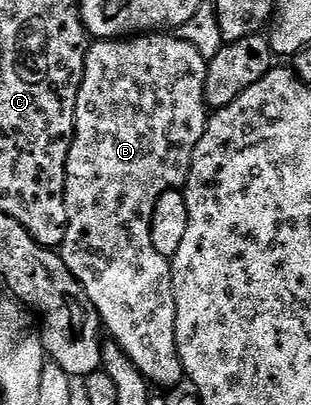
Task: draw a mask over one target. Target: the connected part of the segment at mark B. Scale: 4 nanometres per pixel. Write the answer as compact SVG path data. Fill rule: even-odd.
M140 33L135 37L121 37L119 39L102 39L93 42L88 48L86 53L86 61L84 62L84 76L82 77L82 85L78 89L78 101L76 102L76 128L74 129L74 137L70 145L70 153L66 161L66 177L64 178L64 204L66 205L66 233L64 234L64 242L58 248L59 255L64 259L67 269L74 275L80 283L81 289L85 293L87 302L90 304L91 310L98 316L103 330L108 331L110 334L111 342L117 343L121 349L130 357L130 361L134 361L134 365L141 371L149 384L160 387L176 387L185 378L184 366L178 357L178 349L176 348L176 310L174 309L174 293L172 292L172 264L166 257L162 257L154 249L154 241L150 237L150 225L154 217L154 205L158 201L158 197L164 191L175 191L183 188L184 184L188 181L188 174L190 173L190 165L192 164L192 154L198 145L198 141L202 137L202 133L208 128L208 121L210 118L210 108L204 101L204 86L206 85L206 73L208 72L208 60L202 57L202 53L198 53L198 49L194 49L194 45L190 45L186 41L182 41L175 34L172 33Z

